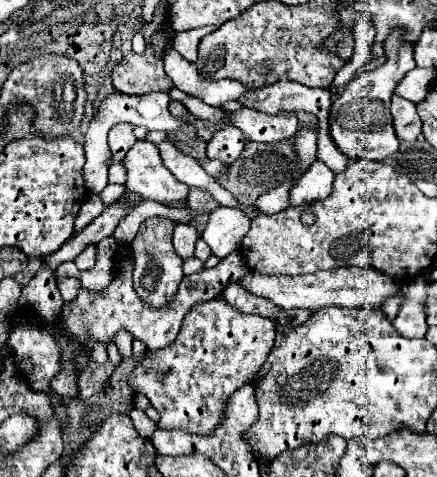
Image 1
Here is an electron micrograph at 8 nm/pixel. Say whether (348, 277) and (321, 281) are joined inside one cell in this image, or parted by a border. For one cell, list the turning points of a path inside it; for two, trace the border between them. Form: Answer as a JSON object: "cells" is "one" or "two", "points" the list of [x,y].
{"cells":"one","points":[[334,285]]}

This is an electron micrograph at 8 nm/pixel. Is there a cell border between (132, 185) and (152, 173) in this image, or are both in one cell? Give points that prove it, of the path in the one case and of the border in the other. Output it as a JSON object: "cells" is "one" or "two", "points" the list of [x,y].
{"cells":"one","points":[[135,181]]}

